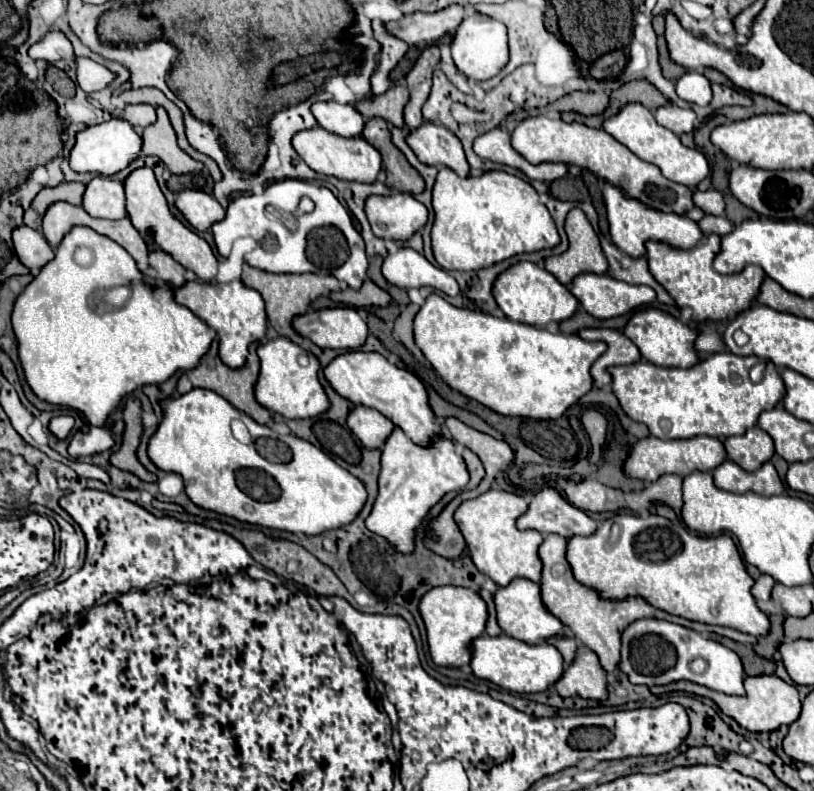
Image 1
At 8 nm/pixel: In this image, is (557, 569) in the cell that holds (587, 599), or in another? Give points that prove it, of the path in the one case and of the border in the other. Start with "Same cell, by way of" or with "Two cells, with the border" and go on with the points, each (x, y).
Same cell, by way of (571, 586)

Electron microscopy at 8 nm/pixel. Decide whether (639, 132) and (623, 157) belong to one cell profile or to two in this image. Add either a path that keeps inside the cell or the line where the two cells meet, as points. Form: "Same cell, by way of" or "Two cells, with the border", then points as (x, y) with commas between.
Two cells, with the border (602, 128), (607, 134), (613, 136), (615, 140), (621, 142), (623, 146), (627, 146), (635, 156), (657, 166), (665, 178), (688, 186), (693, 190)

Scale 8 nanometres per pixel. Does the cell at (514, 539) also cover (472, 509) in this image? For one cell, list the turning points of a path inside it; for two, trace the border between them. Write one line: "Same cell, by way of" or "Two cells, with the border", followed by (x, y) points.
Same cell, by way of (508, 539)

